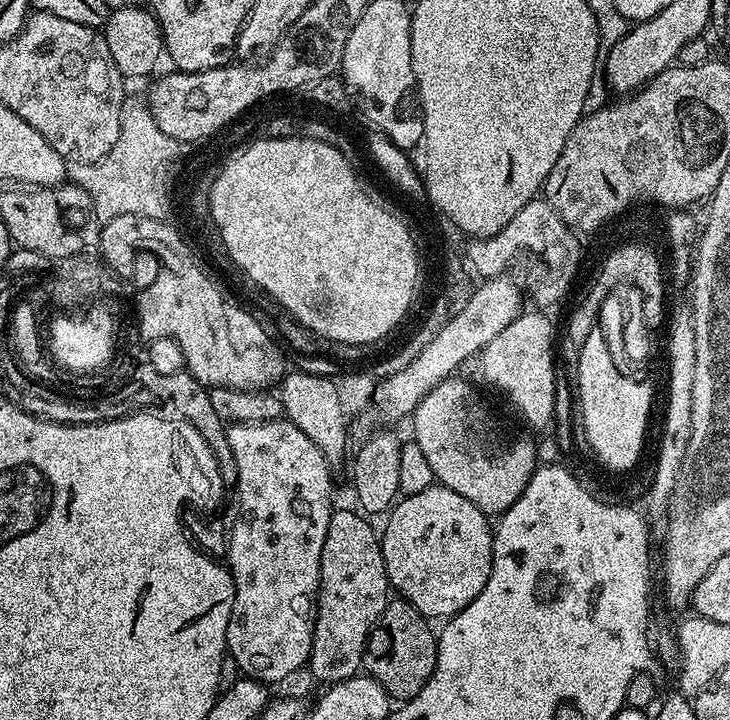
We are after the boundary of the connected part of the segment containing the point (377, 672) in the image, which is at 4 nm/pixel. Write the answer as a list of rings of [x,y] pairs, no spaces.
[[[399,598],[389,599],[386,610],[376,619],[376,625],[364,647],[363,667],[373,676],[393,701],[413,700],[434,674],[437,633],[413,604]]]

